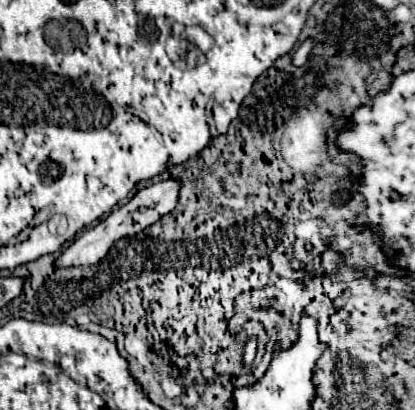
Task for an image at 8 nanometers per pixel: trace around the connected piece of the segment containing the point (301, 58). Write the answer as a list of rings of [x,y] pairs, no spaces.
[[[308,37],[306,41],[302,41],[302,43],[300,43],[300,47],[296,49],[296,55],[292,57],[292,63],[294,63],[294,65],[298,65],[298,67],[300,67],[300,65],[304,65],[304,63],[308,61],[308,55],[312,53],[314,45],[316,45],[316,41],[314,41],[312,37]]]

